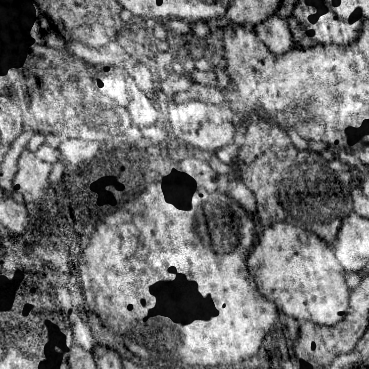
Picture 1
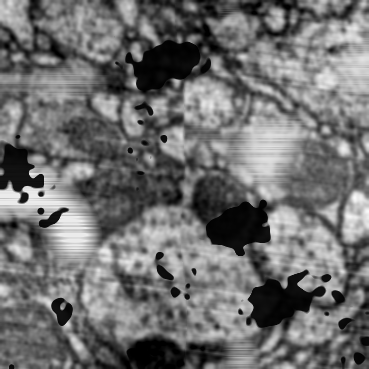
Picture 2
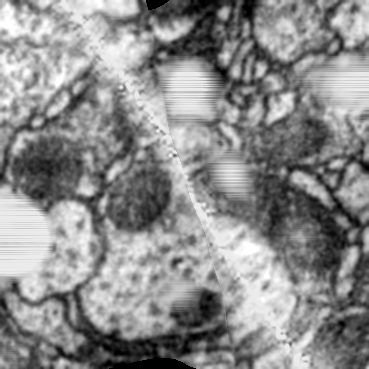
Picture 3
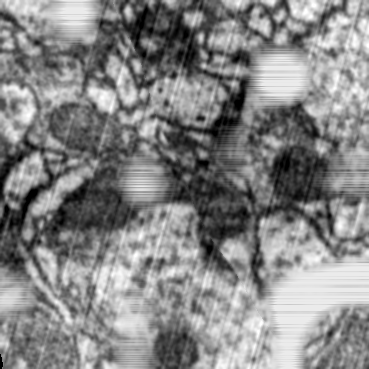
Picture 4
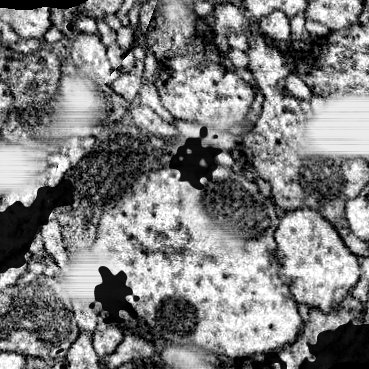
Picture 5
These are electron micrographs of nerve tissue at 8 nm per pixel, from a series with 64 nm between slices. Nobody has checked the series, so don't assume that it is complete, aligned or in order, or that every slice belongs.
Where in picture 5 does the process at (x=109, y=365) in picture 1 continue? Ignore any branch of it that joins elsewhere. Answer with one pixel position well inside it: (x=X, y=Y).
(x=107, y=336)

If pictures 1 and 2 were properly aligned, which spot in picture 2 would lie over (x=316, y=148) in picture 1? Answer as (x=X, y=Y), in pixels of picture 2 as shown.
(x=317, y=127)

